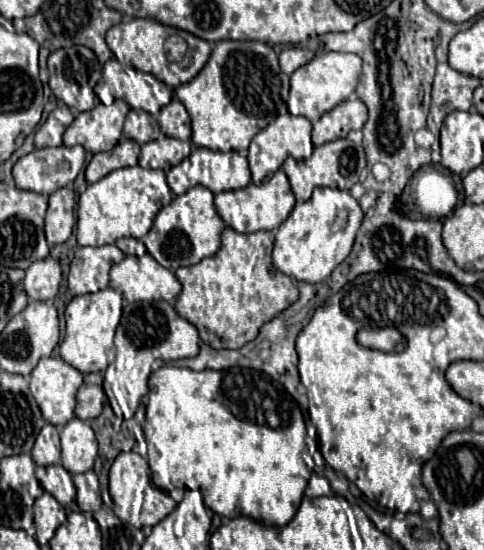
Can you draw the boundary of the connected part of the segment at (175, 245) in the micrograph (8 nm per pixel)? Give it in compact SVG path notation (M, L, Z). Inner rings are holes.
M194 186L188 192L176 196L156 214L154 224L142 242L158 264L168 270L176 270L180 266L192 266L204 258L214 256L220 248L222 228L224 222L214 208L214 194L204 186Z

